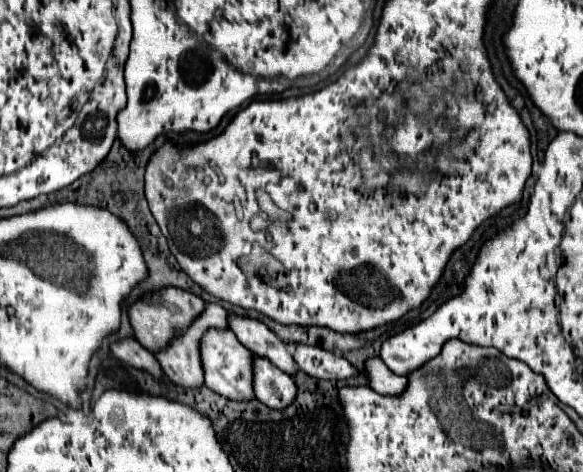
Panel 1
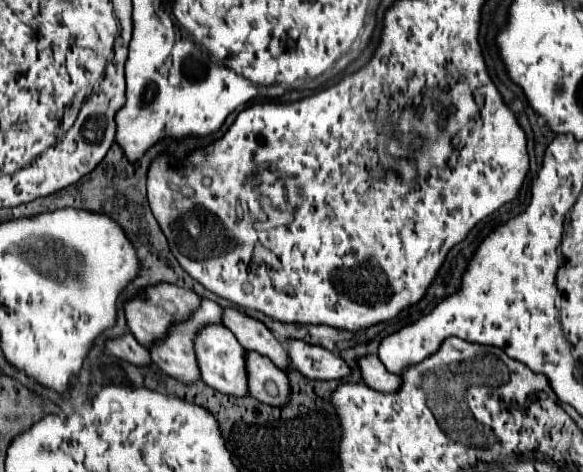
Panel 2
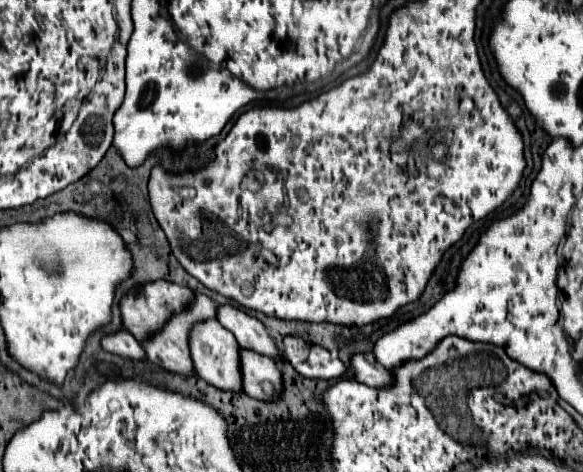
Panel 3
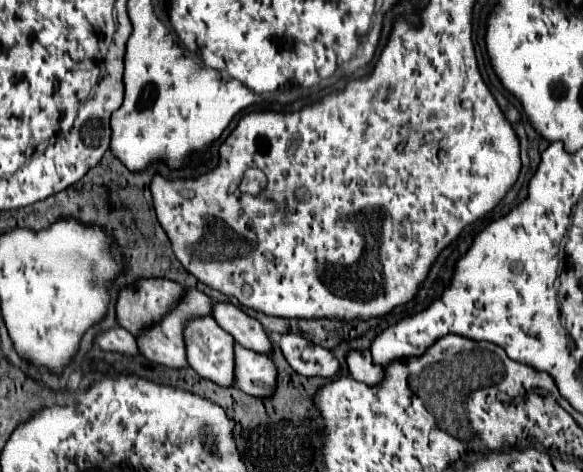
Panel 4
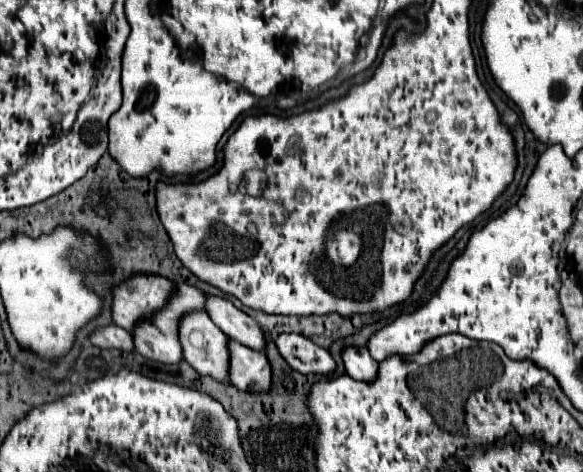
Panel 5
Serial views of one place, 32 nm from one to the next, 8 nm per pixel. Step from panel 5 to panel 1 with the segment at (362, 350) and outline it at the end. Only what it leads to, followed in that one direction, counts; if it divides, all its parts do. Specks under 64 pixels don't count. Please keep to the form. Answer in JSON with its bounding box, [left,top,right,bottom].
[364,356,406,394]

